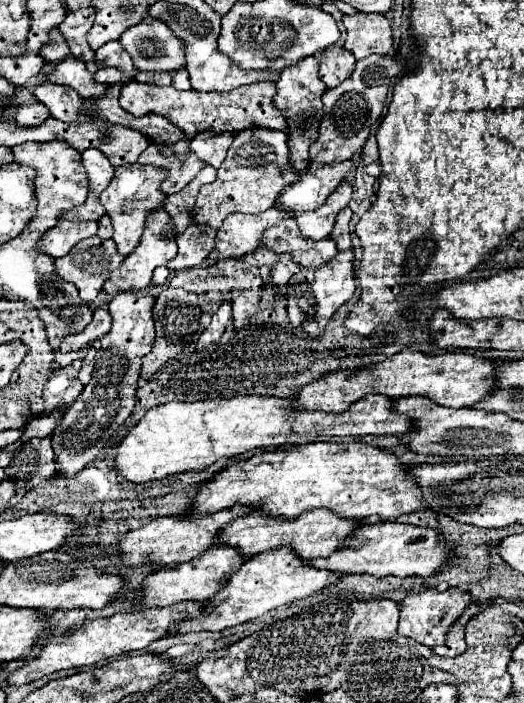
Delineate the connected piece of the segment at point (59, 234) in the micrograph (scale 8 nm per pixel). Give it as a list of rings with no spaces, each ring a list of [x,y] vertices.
[[[55,227],[49,229],[43,239],[37,243],[37,249],[47,253],[47,255],[63,255],[65,247],[67,247],[67,235],[65,235],[65,227]]]

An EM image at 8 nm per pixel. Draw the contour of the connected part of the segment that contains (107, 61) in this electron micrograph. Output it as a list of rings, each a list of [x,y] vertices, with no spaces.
[[[117,41],[105,43],[101,49],[97,49],[95,51],[95,61],[99,61],[105,67],[117,67],[117,69],[121,69],[121,73],[123,73],[121,83],[129,83],[131,77],[135,75],[135,67],[133,67],[131,57],[127,55],[127,51]]]

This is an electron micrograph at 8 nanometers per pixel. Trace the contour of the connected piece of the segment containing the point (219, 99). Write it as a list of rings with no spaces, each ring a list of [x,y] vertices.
[[[131,81],[129,85],[123,85],[119,105],[123,105],[125,111],[135,115],[135,117],[143,117],[149,113],[163,115],[175,127],[179,127],[183,131],[183,139],[179,139],[179,143],[163,145],[161,153],[175,155],[179,161],[185,161],[189,155],[191,139],[201,131],[237,133],[237,131],[247,129],[251,125],[259,125],[265,129],[285,129],[285,119],[273,107],[273,97],[275,97],[275,83],[273,81],[243,85],[243,87],[239,87],[235,91],[227,91],[227,93],[199,93],[195,89],[179,91],[175,87],[155,87],[155,85]]]

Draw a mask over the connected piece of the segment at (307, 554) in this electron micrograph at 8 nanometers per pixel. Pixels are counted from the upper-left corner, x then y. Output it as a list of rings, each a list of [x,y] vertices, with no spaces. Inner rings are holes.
[[[313,509],[305,511],[301,517],[285,521],[285,519],[273,519],[265,515],[245,515],[241,519],[231,521],[219,535],[219,545],[229,545],[235,547],[243,557],[253,557],[257,553],[269,551],[269,549],[279,549],[279,547],[291,547],[301,559],[311,561],[317,557],[329,557],[333,551],[343,547],[345,537],[355,529],[355,521],[343,519],[331,511],[325,509]]]

